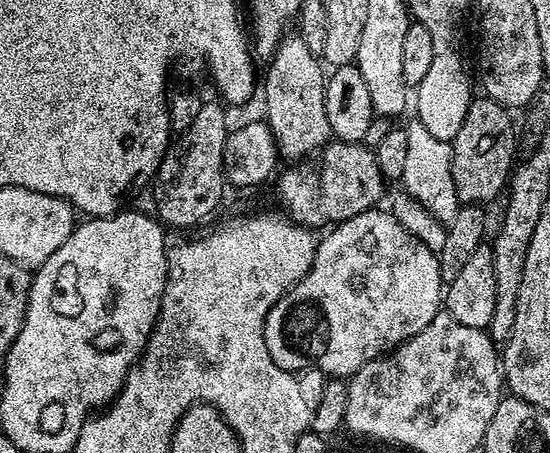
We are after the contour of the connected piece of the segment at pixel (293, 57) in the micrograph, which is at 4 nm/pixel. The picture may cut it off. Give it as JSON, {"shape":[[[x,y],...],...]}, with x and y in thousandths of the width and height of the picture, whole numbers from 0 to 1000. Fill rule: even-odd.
{"shape":[[[544,79],[513,84],[487,146],[489,157],[478,163],[478,190],[482,181],[478,260],[487,269],[496,307],[504,313],[505,342],[513,351],[525,349],[518,353],[560,351],[575,342],[602,305],[591,227],[593,148],[585,130],[569,119],[565,106],[558,106],[558,97],[551,97]]]}

